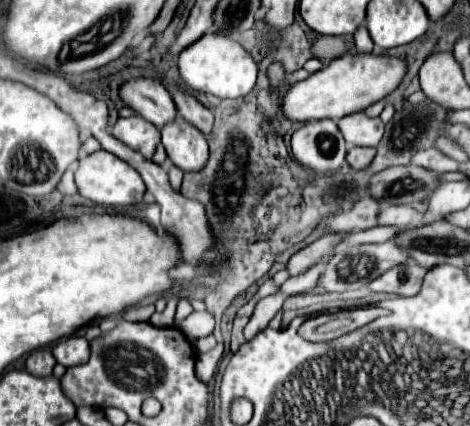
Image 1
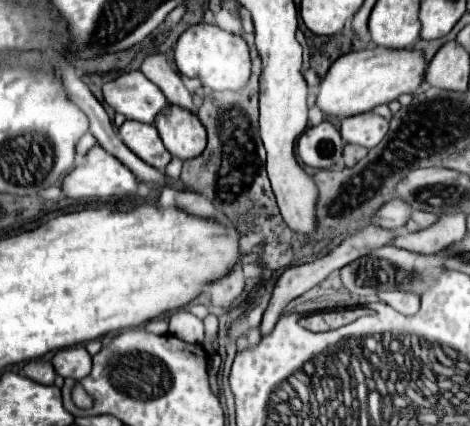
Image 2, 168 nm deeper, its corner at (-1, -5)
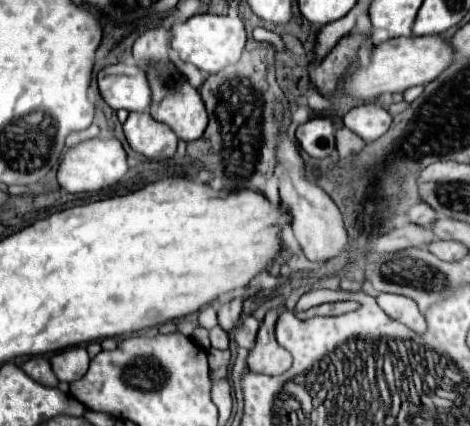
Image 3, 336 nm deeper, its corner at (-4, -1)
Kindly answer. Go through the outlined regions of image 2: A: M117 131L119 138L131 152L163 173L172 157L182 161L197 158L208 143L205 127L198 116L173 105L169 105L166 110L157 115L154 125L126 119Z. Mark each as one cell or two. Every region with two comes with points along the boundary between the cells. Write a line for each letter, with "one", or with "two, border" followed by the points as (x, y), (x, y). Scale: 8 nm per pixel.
A: two, border (154, 124), (158, 136), (171, 157)

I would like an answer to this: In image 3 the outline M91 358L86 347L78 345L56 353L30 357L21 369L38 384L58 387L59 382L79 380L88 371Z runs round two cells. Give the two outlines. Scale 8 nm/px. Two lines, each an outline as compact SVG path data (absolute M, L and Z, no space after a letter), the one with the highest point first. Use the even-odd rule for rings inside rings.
M78 345L48 354L48 359L59 382L71 383L79 380L88 371L91 358L86 347Z
M37 355L30 357L30 359L21 366L21 369L27 376L30 376L30 378L38 382L38 384L42 384L42 386L58 387L59 378L54 375L48 356Z

